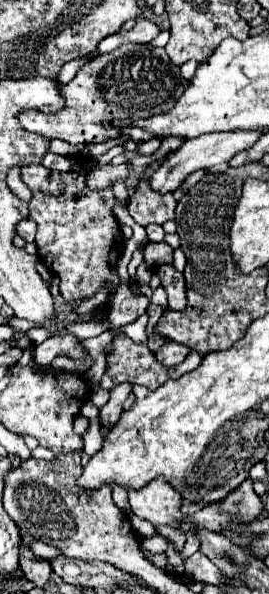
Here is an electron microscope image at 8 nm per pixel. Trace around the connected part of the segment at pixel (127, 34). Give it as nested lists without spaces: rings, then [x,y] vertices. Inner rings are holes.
[[[139,18],[137,24],[135,24],[131,30],[119,30],[117,34],[113,34],[113,36],[101,40],[101,42],[99,42],[99,52],[111,52],[111,50],[115,50],[117,46],[127,44],[127,42],[147,44],[147,42],[151,42],[159,32],[161,32],[161,28],[159,28],[155,22],[145,20],[145,18]]]

